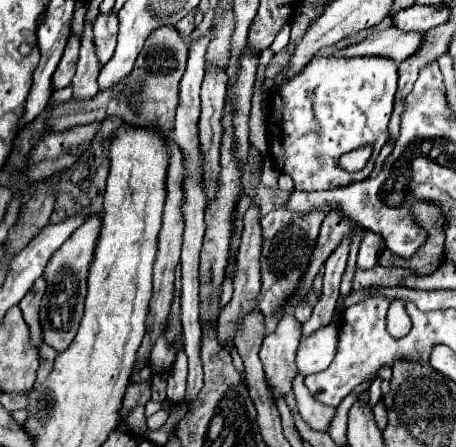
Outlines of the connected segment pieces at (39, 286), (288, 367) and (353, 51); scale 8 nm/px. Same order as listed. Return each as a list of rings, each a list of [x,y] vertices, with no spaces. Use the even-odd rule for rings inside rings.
[[[41,276],[33,288],[27,292],[27,296],[19,302],[21,310],[23,310],[23,316],[25,316],[25,322],[27,326],[31,328],[31,340],[33,344],[39,348],[43,344],[43,338],[41,338],[41,324],[39,324],[39,306],[41,306],[41,298],[45,294],[45,288],[47,288],[47,280]]]
[[[287,312],[281,316],[273,334],[267,334],[261,346],[261,362],[267,374],[267,382],[271,390],[277,394],[285,394],[291,390],[291,380],[297,374],[295,352],[301,338],[301,324],[297,318]]]
[[[391,26],[381,32],[371,32],[363,42],[347,46],[343,50],[335,50],[333,56],[339,58],[355,58],[355,56],[381,56],[393,62],[401,62],[409,58],[421,46],[423,34],[421,32],[401,32],[399,28]]]

